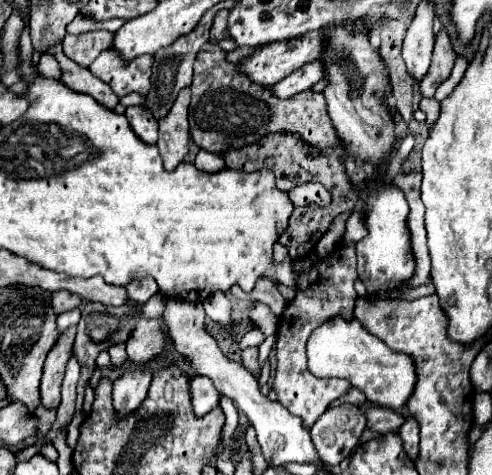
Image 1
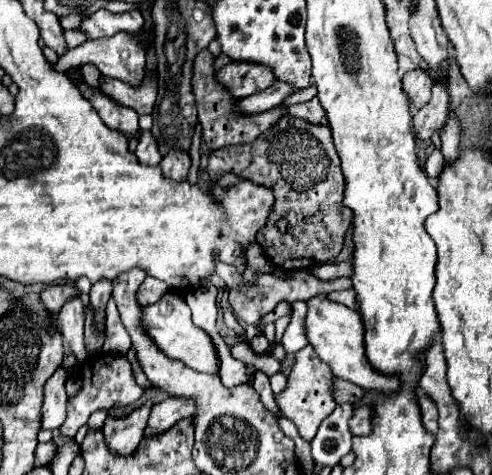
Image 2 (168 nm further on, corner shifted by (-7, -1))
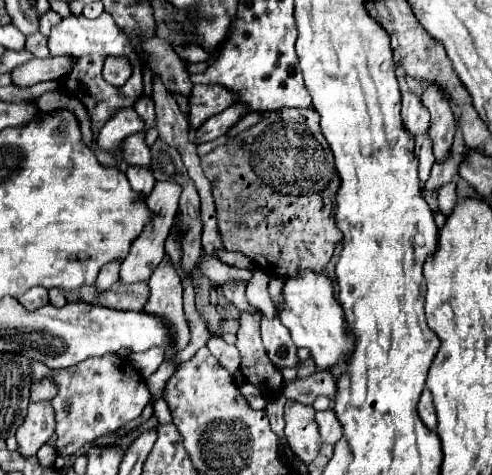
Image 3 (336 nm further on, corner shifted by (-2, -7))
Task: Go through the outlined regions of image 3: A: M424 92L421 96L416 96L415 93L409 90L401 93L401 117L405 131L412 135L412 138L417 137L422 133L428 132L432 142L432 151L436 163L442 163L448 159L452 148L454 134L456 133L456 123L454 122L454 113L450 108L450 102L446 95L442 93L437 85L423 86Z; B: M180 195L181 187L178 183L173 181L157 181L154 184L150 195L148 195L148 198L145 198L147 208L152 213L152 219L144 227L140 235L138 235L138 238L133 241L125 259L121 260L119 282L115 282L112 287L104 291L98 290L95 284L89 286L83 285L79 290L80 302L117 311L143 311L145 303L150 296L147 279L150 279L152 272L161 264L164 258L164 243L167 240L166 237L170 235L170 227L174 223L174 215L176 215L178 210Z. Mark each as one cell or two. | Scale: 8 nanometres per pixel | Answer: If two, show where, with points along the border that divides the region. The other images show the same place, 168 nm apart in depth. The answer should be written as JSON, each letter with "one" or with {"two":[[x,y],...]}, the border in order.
{"A":{"two":[[421,96],[421,104],[430,117],[428,131]]},"B":{"two":[[119,282],[133,281],[146,282]]}}

